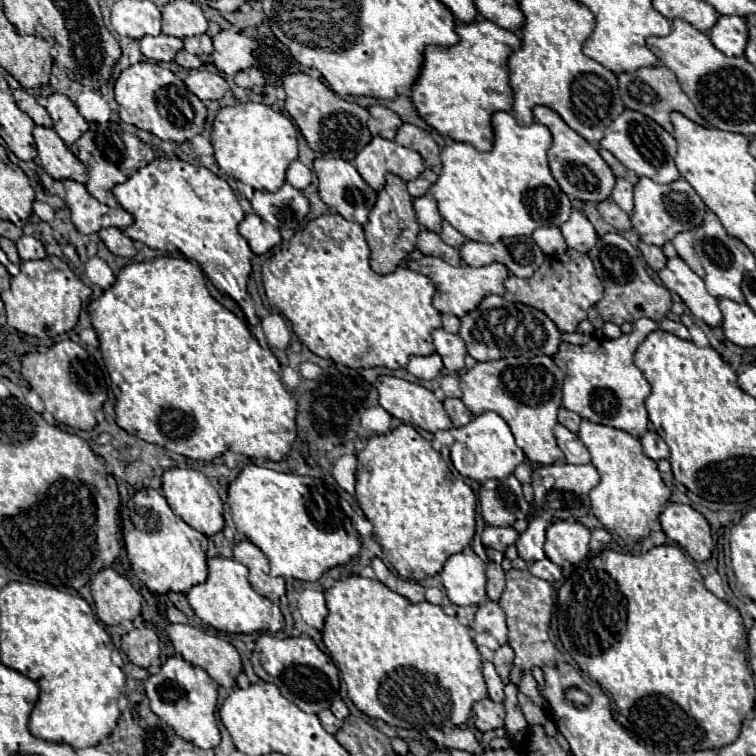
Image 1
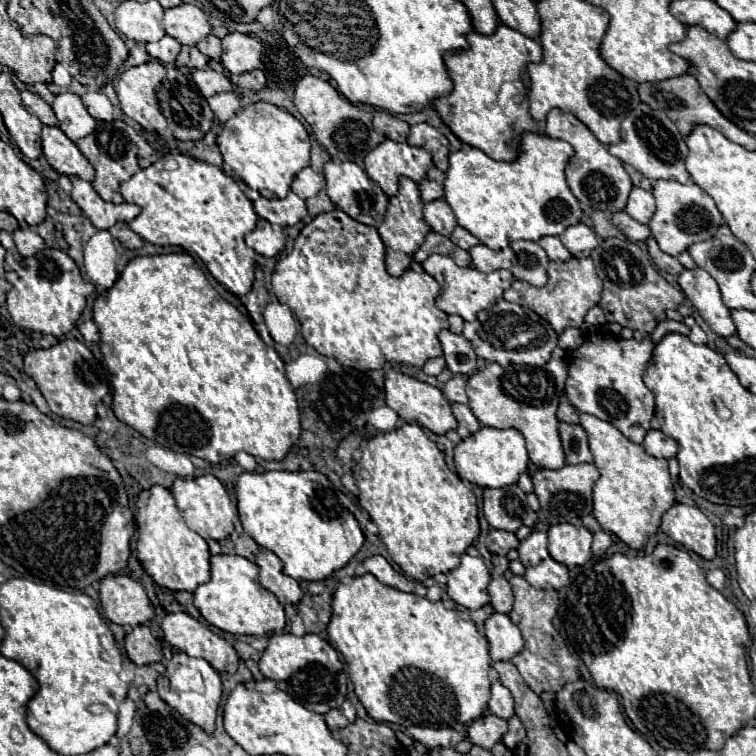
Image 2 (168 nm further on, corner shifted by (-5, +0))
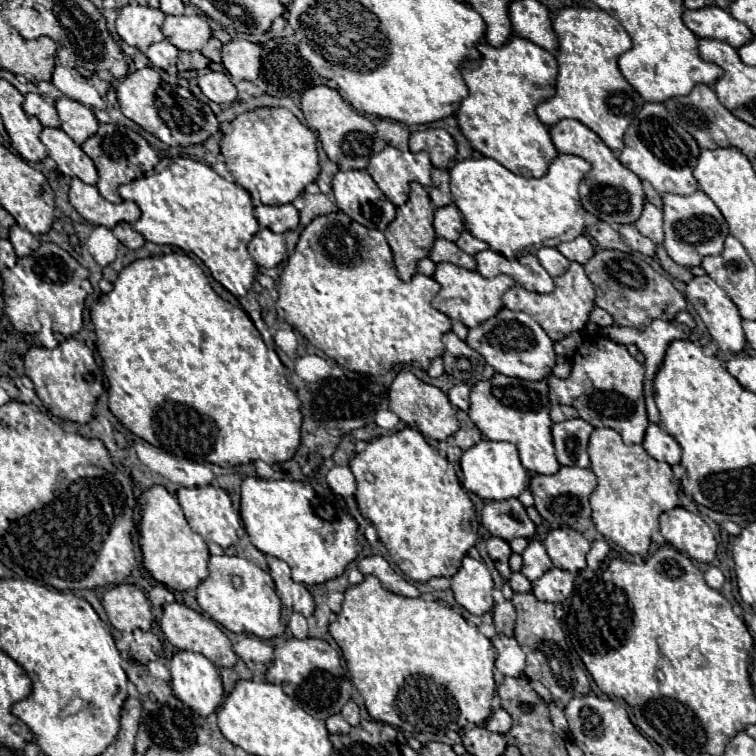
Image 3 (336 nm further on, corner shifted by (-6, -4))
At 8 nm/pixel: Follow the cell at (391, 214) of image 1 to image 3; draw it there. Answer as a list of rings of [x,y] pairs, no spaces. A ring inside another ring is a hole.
[[[413,182],[410,184],[410,193],[406,204],[398,208],[396,220],[390,222],[386,232],[384,232],[388,244],[390,244],[392,252],[394,252],[394,264],[396,264],[398,276],[402,280],[410,280],[416,274],[418,260],[422,260],[422,258],[426,258],[430,254],[430,248],[432,248],[434,240],[436,240],[436,232],[434,232],[434,226],[432,226],[434,210],[436,210],[436,206],[432,204],[428,192],[424,190],[422,185]]]

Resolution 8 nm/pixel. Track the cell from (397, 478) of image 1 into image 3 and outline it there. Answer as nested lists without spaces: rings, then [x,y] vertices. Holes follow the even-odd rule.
[[[404,428],[396,434],[370,440],[368,446],[350,460],[350,470],[358,484],[356,502],[360,514],[372,522],[378,532],[378,538],[390,552],[394,564],[412,582],[428,582],[434,576],[450,578],[458,572],[468,548],[476,544],[478,518],[472,500],[468,498],[454,472],[454,466],[444,456],[440,456],[438,450],[432,448],[418,430]]]

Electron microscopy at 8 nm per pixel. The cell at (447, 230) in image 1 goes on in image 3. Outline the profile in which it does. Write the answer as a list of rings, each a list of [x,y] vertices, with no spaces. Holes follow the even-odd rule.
[[[464,230],[464,232],[460,234],[460,238],[458,238],[456,246],[458,246],[460,250],[464,250],[466,254],[472,254],[472,256],[474,256],[474,254],[478,254],[478,252],[482,252],[482,250],[488,250],[488,248],[490,248],[486,242],[482,242],[482,240],[474,238],[468,230]]]

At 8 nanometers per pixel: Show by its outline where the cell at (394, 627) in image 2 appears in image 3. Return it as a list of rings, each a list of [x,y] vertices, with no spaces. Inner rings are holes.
[[[366,576],[364,582],[350,586],[344,592],[342,610],[330,624],[329,633],[340,646],[347,674],[364,698],[368,714],[374,720],[386,722],[404,732],[438,734],[444,730],[460,732],[468,724],[486,722],[492,714],[492,698],[496,694],[496,648],[484,634],[466,624],[460,614],[448,606],[438,604],[438,600],[398,596],[384,590],[376,576]]]

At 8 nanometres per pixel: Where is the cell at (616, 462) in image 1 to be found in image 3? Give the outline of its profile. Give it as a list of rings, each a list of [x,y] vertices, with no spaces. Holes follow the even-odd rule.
[[[596,428],[590,436],[588,444],[588,454],[590,454],[590,470],[598,478],[598,486],[590,496],[590,506],[592,506],[592,522],[596,530],[608,540],[614,542],[616,546],[624,548],[630,554],[640,554],[646,556],[652,534],[658,532],[658,516],[666,510],[672,510],[678,506],[678,484],[674,482],[672,468],[664,462],[654,460],[642,446],[638,444],[624,444],[622,436],[612,430],[612,428]]]

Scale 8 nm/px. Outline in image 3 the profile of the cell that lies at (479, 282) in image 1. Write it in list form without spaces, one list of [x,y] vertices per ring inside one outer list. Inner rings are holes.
[[[438,264],[436,266],[436,274],[434,280],[440,284],[440,292],[436,294],[436,298],[432,300],[432,306],[436,310],[440,310],[442,314],[446,314],[452,320],[460,320],[464,322],[468,328],[478,328],[482,322],[486,322],[488,318],[496,316],[496,312],[500,312],[504,308],[502,304],[502,294],[514,286],[514,280],[510,276],[496,276],[496,278],[484,278],[478,272],[470,272],[464,268],[458,268],[454,264]]]

